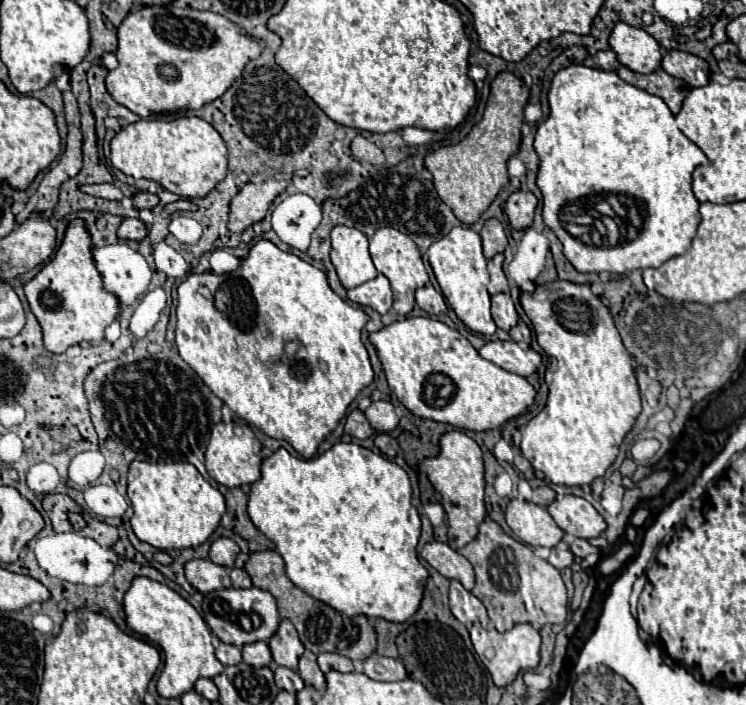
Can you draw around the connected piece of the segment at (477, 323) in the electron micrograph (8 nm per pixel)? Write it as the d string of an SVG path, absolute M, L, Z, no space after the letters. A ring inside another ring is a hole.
M456 226L444 238L440 238L428 248L428 260L442 288L442 294L454 308L456 316L464 322L464 326L484 336L494 334L496 324L490 316L490 294L486 290L488 270L486 270L486 258L482 254L480 234L468 226Z

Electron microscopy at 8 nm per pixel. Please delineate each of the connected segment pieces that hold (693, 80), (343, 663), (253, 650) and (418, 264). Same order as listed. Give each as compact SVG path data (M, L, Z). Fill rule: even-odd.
M682 50L666 52L666 56L662 58L662 68L674 78L682 78L692 88L706 86L710 80L708 64L702 58L688 54L688 52L682 52Z
M324 652L318 656L318 664L320 664L320 670L326 674L330 670L338 670L338 672L354 672L354 664L350 658L346 656L340 656L336 652Z
M252 642L242 648L242 660L254 668L272 666L272 652L266 642Z
M378 228L376 234L370 238L370 256L374 260L376 270L390 280L390 286L394 292L394 306L392 306L394 312L400 316L406 316L408 312L412 312L416 288L428 282L428 272L424 268L420 250L414 244L414 240L396 228Z

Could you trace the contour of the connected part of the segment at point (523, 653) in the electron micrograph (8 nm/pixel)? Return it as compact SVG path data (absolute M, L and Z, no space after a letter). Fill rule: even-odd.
M472 624L470 638L472 638L476 654L480 656L482 664L488 668L496 686L512 684L520 670L532 670L540 662L542 636L530 624L518 624L516 628L512 628L510 632L504 632L504 634L500 634L496 628L482 628L480 624Z

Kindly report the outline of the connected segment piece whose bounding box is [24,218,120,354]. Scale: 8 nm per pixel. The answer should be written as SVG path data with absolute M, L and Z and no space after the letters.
M82 218L70 220L64 240L56 254L24 286L28 304L38 318L44 334L44 348L60 354L80 342L104 340L104 330L118 318L118 298L104 288L102 276L92 258L92 238Z

